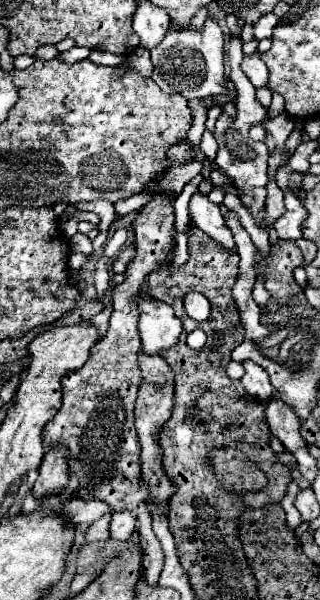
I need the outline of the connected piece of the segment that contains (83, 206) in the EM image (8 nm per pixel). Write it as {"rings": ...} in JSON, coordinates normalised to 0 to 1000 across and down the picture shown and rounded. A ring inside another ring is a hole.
{"rings":[[[281,335],[281,338],[244,338],[238,342],[244,352],[288,352],[313,362],[313,372],[306,372],[306,385],[325,385],[344,378],[363,352],[356,352],[356,342],[338,338],[338,335]]]}

